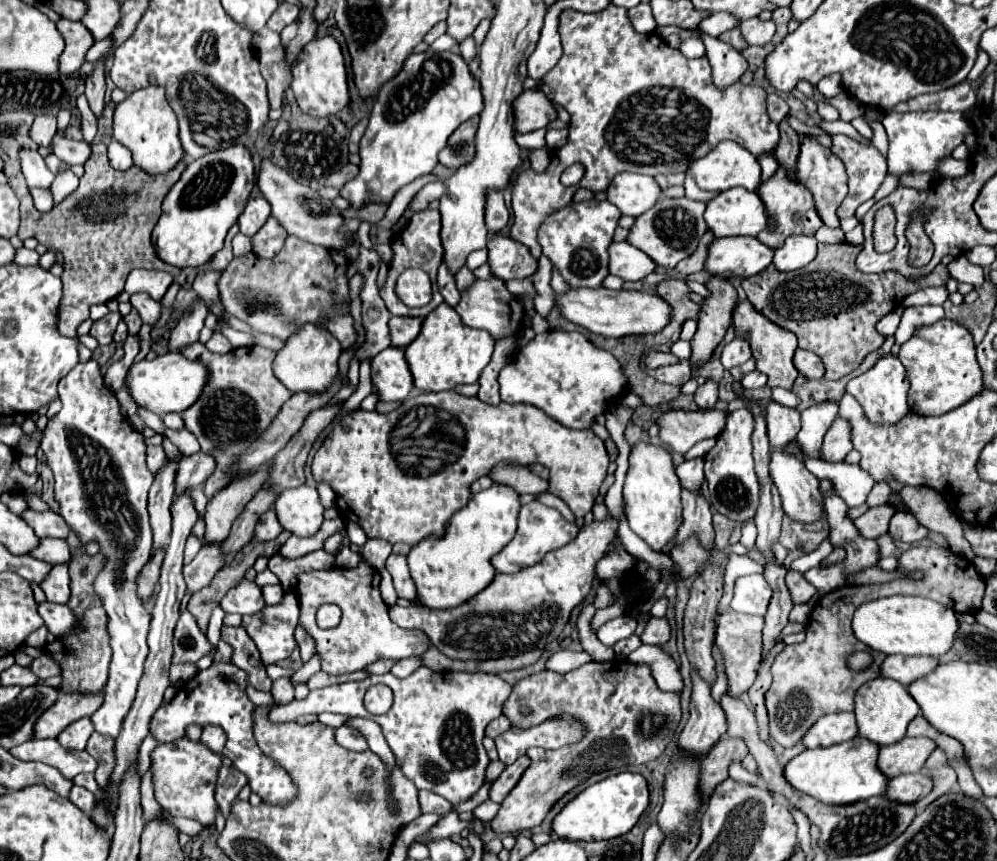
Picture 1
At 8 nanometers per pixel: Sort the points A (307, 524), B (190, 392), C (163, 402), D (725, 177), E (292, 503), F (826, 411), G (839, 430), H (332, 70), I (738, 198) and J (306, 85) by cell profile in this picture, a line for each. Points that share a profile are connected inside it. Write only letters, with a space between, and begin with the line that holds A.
A E
B C
D
F
G
H J
I

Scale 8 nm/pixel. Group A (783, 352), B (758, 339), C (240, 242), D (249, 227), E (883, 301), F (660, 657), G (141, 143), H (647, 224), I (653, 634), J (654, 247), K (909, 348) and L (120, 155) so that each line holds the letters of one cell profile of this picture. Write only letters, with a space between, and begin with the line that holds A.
A B
C
D
E
F
G
H J
I
K
L

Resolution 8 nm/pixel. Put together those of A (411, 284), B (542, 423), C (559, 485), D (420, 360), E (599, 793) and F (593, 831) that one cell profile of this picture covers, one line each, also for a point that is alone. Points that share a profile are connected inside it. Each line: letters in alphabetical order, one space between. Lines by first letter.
A
B C
D
E F

